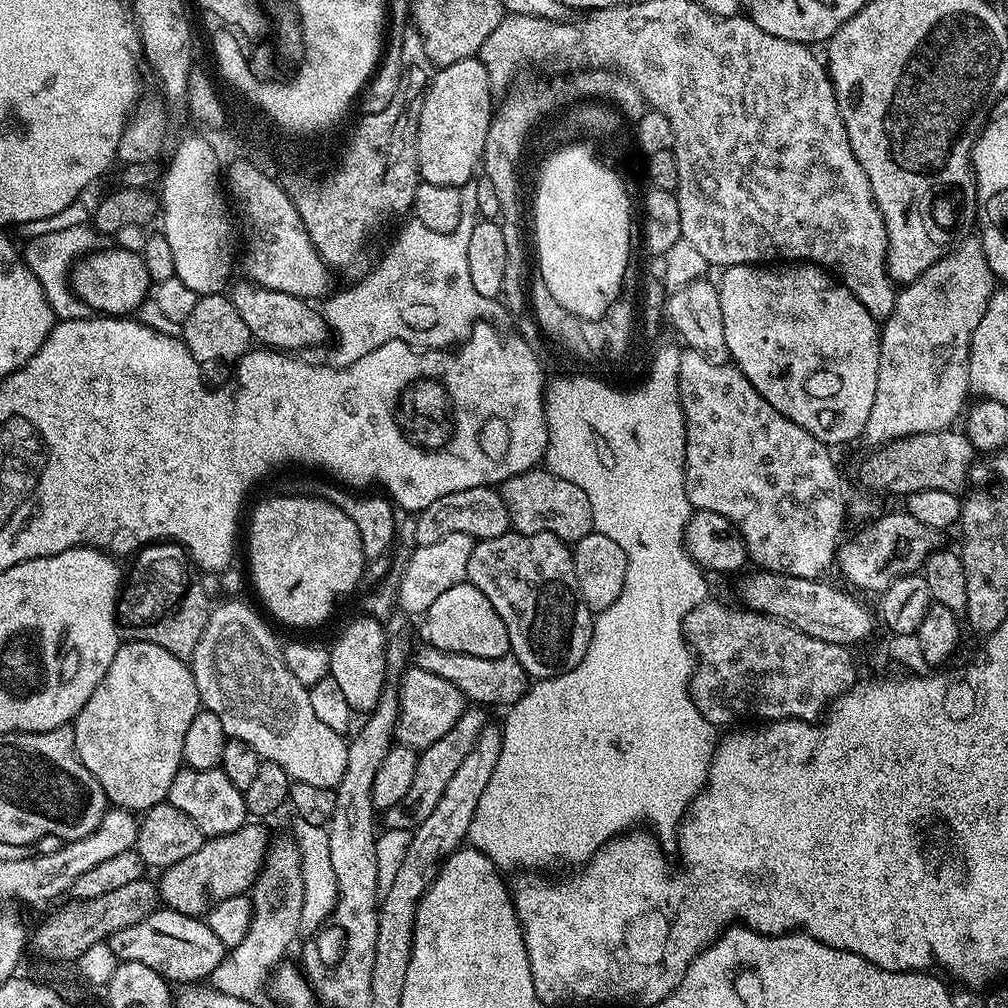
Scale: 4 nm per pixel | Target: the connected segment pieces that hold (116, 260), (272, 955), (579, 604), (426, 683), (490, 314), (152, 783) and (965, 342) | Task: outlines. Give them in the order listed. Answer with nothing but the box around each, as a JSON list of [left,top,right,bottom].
[[70,246,150,318],[210,837,302,1000],[466,530,594,680],[395,666,466,750],[322,198,501,368],[72,640,201,814],[863,239,994,446]]

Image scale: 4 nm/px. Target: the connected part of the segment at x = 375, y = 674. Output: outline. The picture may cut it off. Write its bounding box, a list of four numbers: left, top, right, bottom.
[328,614,388,714]

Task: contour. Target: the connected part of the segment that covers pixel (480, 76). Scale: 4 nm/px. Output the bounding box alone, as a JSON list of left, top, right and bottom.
[416,56,494,188]

